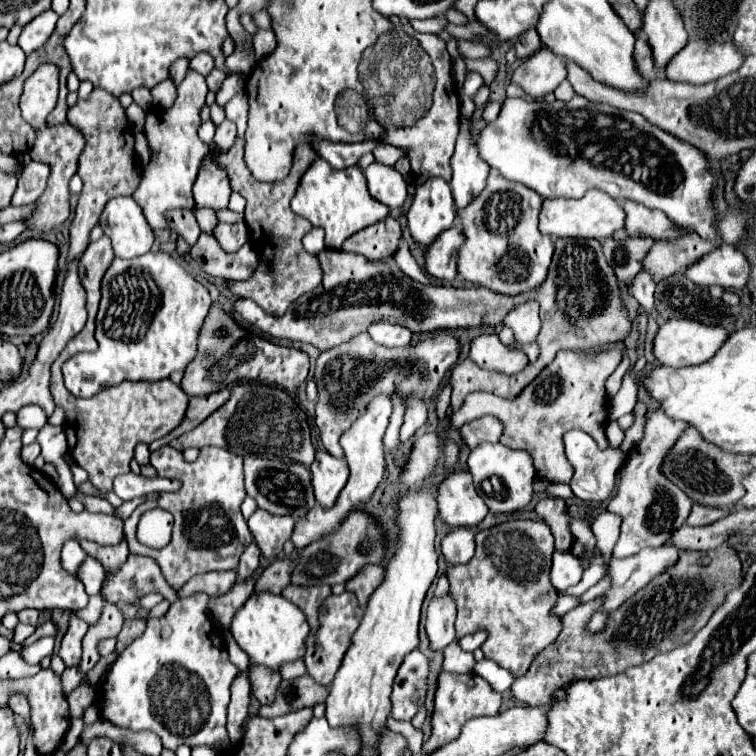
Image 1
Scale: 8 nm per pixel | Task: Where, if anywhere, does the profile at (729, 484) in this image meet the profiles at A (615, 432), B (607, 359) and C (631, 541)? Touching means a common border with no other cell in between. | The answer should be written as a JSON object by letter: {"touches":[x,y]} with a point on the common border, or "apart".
{"A":"apart","B":"apart","C":{"touches":[668,477]}}

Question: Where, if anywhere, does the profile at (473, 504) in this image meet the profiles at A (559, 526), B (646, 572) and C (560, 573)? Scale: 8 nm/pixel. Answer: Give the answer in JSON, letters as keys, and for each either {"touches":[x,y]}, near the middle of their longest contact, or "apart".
{"A":"apart","B":"apart","C":"apart"}

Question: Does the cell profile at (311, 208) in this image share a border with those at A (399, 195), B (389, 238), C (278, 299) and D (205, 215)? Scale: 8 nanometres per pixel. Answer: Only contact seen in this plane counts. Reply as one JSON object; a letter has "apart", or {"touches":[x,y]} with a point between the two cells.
{"A":{"touches":[371,194]},"B":{"touches":[364,227]},"C":{"touches":[295,192]},"D":"apart"}

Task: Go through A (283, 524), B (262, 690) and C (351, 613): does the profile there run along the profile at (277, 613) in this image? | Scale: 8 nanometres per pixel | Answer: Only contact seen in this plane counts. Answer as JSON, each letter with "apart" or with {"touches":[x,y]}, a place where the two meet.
{"A":"apart","B":{"touches":[265,667]},"C":{"touches":[305,644]}}

